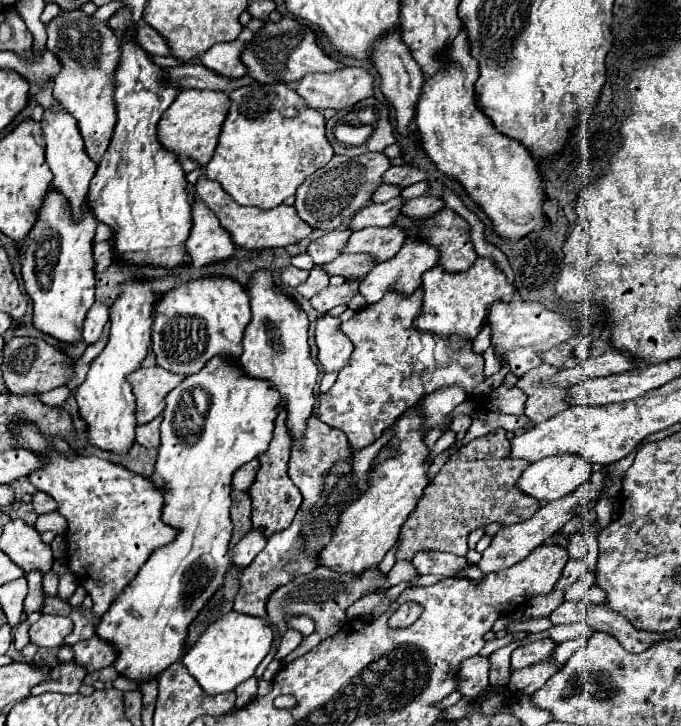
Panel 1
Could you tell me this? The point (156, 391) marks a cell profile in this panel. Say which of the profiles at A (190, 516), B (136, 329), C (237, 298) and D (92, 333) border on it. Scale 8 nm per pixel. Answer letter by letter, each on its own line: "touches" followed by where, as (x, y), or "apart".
A: touches (169, 392)
B: touches (132, 392)
C: touches (169, 370)
D: apart

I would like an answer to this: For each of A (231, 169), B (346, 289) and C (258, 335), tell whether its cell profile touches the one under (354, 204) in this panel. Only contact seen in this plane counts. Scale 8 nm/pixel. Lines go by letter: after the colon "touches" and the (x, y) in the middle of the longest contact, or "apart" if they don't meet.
A: touches (311, 174)
B: apart
C: apart

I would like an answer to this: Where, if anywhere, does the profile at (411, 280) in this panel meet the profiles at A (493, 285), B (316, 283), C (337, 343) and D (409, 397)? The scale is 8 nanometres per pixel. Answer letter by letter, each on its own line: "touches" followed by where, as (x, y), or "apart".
A: touches (424, 272)
B: apart
C: apart
D: touches (394, 291)

